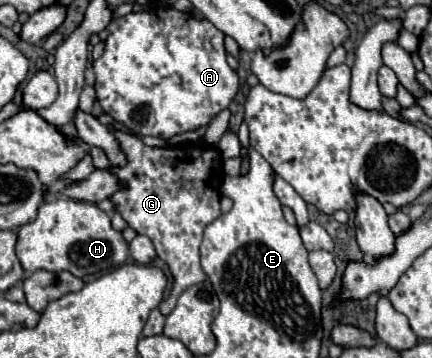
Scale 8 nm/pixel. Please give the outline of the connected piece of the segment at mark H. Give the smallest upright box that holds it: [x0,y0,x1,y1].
[16,199,128,279]

